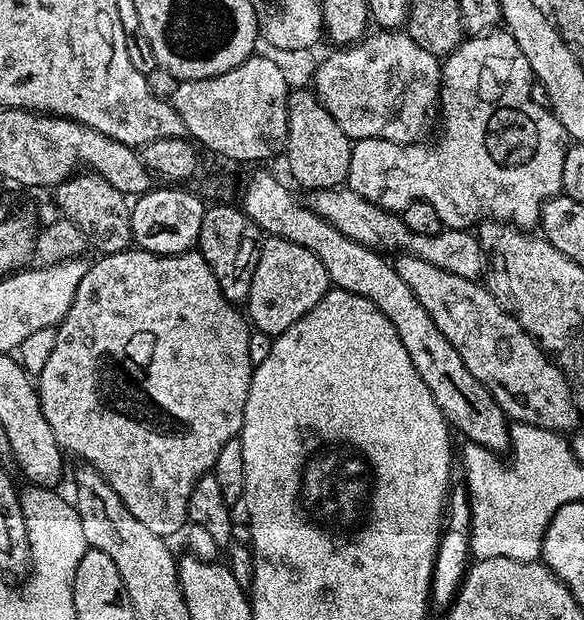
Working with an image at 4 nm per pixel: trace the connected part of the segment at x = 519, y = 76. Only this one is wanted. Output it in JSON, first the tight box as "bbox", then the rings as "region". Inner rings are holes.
{"bbox":[347,31,566,230],"region":[[[489,31],[479,35],[469,36],[460,42],[453,53],[443,58],[440,70],[440,100],[438,102],[438,129],[440,134],[436,137],[433,145],[429,143],[417,143],[414,145],[399,145],[393,141],[387,141],[381,137],[374,139],[362,139],[352,146],[350,155],[350,171],[348,172],[347,188],[353,189],[362,199],[382,207],[388,213],[403,214],[406,207],[415,201],[425,201],[438,211],[438,219],[442,219],[445,229],[471,230],[477,223],[491,219],[501,223],[515,225],[517,229],[531,230],[539,222],[540,212],[550,198],[561,192],[562,163],[564,162],[564,150],[566,148],[566,134],[562,123],[552,114],[551,108],[539,105],[532,98],[532,85],[534,89],[534,78],[530,63],[526,63],[526,55],[518,47],[518,43],[506,31]]]}

